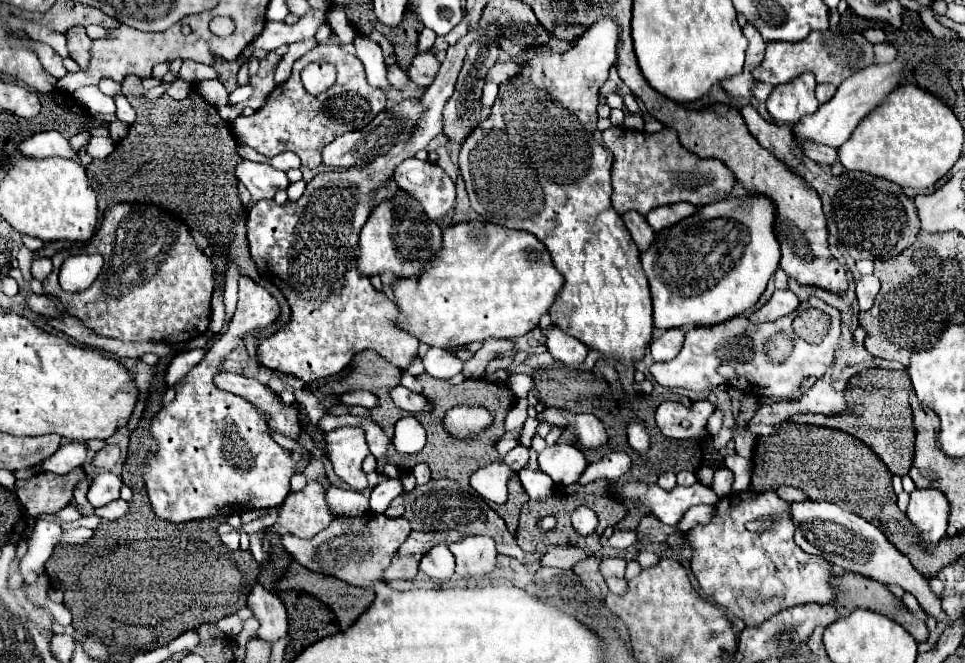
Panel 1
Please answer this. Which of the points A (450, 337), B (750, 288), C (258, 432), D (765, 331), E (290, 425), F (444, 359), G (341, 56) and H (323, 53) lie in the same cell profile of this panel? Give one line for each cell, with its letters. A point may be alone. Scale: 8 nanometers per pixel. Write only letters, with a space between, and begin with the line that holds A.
A
B
C
D
E
F
G H

